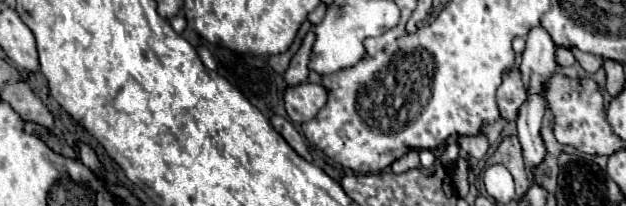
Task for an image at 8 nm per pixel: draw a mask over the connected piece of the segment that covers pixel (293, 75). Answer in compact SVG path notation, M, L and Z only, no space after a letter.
M307 33L307 37L303 39L301 49L291 59L291 65L285 71L285 81L289 85L299 85L299 83L305 83L309 79L309 57L311 57L313 41L315 41L315 33Z

